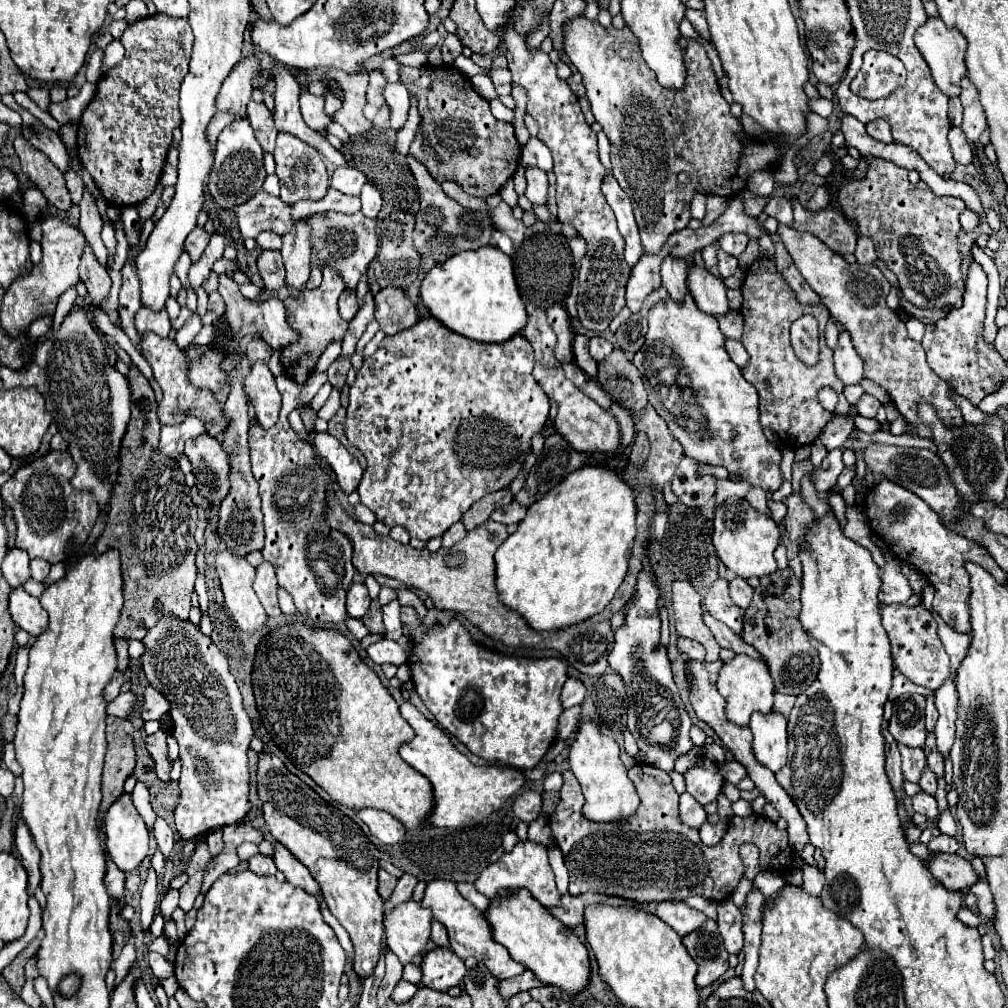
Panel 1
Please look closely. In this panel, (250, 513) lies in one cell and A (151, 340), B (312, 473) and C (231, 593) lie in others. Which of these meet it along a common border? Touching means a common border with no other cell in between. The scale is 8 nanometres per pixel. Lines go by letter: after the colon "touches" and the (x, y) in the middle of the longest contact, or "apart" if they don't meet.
A: touches (224, 422)
B: touches (258, 487)
C: touches (232, 553)

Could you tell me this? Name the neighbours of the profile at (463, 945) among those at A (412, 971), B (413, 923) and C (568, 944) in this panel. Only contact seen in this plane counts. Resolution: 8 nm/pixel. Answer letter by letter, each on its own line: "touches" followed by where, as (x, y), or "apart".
A: apart
B: touches (428, 908)
C: touches (503, 944)

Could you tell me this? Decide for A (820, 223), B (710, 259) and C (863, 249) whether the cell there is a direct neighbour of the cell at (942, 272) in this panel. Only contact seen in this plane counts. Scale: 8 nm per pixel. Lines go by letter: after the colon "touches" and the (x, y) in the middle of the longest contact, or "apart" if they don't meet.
A: touches (850, 220)
B: apart
C: touches (872, 242)

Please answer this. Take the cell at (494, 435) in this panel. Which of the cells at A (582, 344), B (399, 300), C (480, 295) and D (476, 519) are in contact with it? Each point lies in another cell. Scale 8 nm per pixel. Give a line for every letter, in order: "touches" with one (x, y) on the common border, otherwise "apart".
A: apart
B: touches (404, 329)
C: touches (471, 339)
D: touches (472, 504)

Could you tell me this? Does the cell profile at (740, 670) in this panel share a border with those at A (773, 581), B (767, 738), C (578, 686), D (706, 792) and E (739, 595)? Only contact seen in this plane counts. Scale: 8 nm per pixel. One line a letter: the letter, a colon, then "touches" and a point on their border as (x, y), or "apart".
A: touches (770, 674)
B: touches (758, 713)
C: apart
D: apart
E: apart

